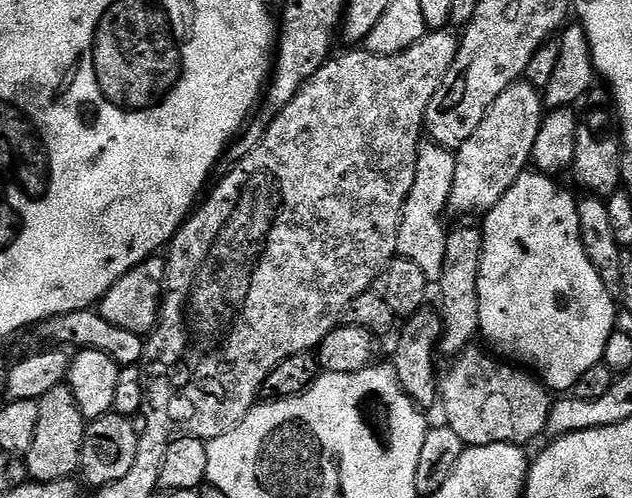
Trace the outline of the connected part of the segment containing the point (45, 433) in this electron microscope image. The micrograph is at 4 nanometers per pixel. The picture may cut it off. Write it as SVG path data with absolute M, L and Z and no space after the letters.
M62 383L54 390L50 390L50 394L43 396L39 402L38 431L34 434L34 446L30 446L26 457L29 477L38 482L58 482L75 477L80 470L80 455L86 427L82 410L78 406L74 394L68 389L67 383Z

